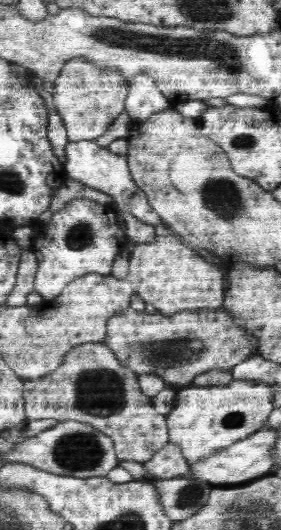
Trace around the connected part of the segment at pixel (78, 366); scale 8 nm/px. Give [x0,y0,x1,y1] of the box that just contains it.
[22,343,169,463]

